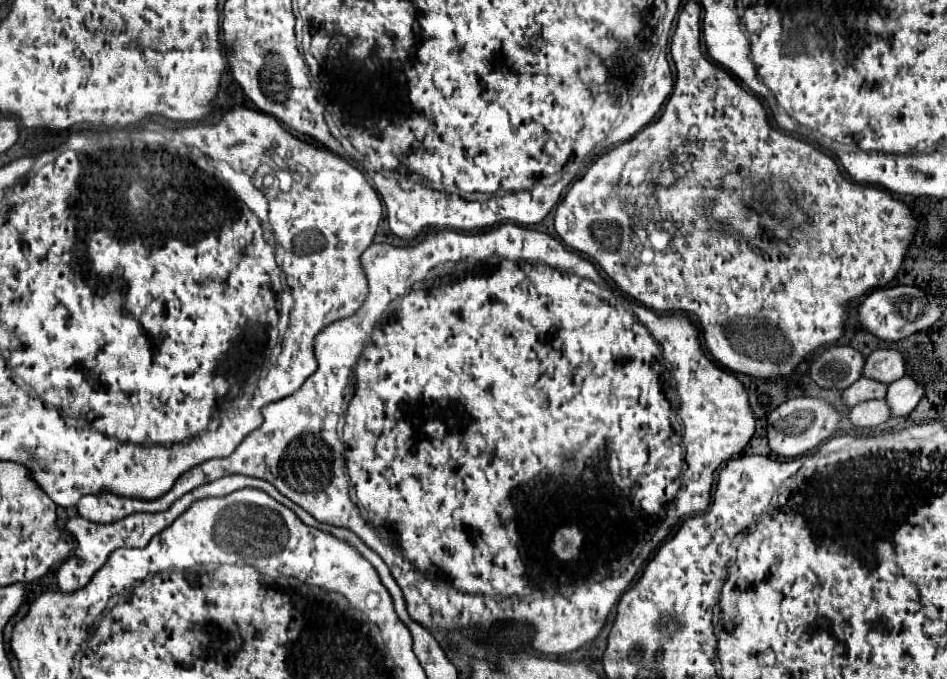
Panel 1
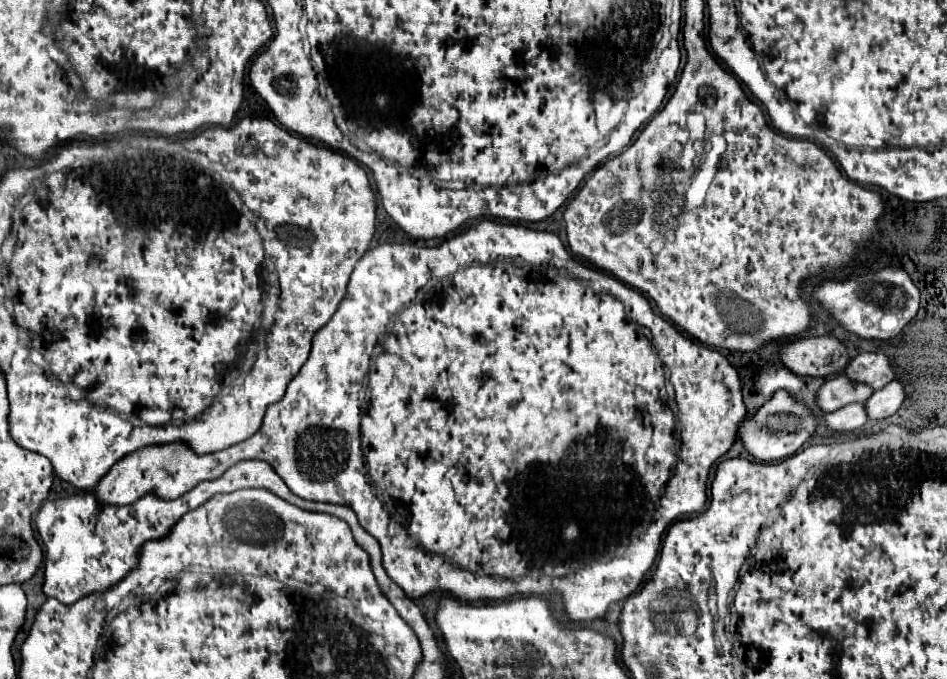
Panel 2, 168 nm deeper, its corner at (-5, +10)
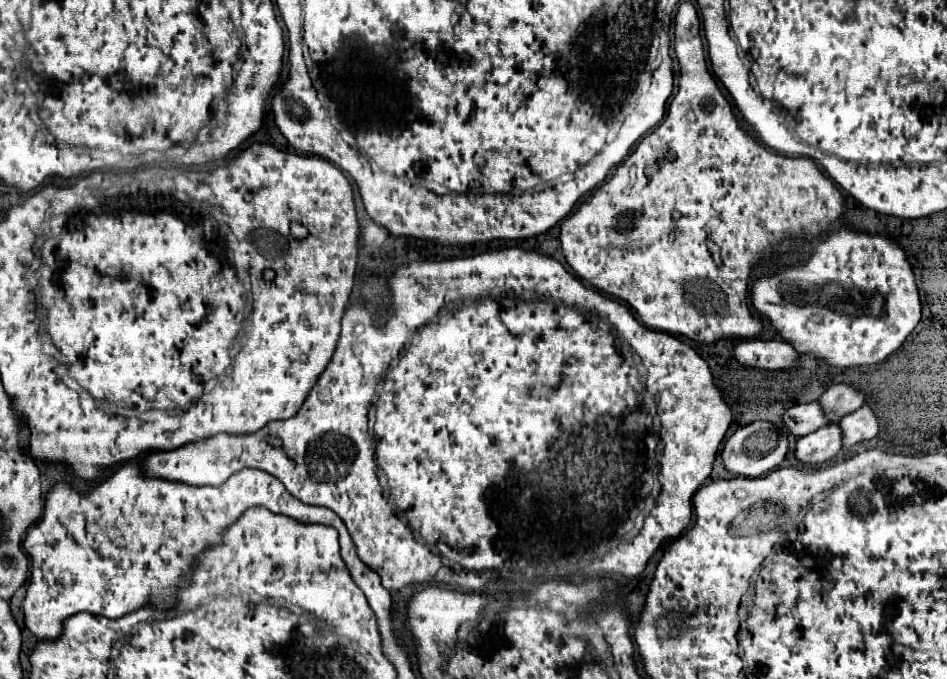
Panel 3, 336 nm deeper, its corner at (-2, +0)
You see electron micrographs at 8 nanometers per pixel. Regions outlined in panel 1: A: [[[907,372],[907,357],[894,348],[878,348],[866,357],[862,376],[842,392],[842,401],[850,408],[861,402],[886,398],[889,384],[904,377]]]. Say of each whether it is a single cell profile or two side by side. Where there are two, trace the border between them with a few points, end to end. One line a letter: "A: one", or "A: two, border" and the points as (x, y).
A: two, border (862, 376), (864, 375), (888, 384)

